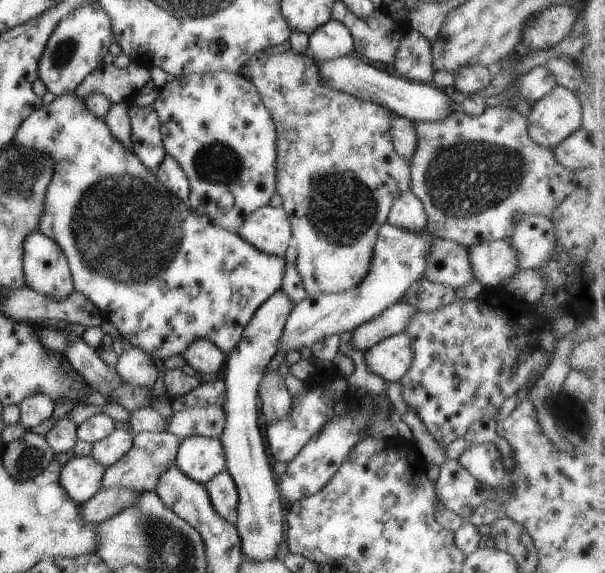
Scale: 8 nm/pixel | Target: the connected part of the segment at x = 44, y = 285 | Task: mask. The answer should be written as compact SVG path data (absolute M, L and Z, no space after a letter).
M31 231L23 239L21 247L25 287L34 289L41 295L47 295L55 301L71 295L74 287L67 260L55 241L38 231Z

